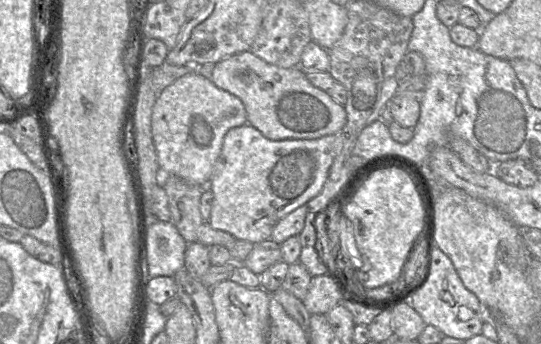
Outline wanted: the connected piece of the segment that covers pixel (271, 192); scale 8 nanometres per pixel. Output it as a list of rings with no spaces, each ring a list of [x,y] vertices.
[[[250,124],[231,128],[224,136],[214,173],[207,185],[213,193],[208,223],[237,240],[251,243],[269,240],[278,221],[321,192],[341,149],[340,134],[272,141]]]

